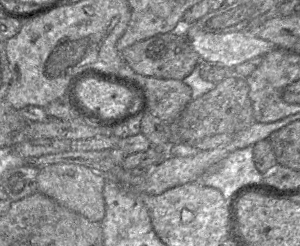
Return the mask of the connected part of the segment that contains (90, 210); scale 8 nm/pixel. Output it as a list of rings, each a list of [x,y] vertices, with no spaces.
[[[51,164],[39,168],[37,191],[61,206],[82,215],[91,222],[100,223],[105,216],[103,187],[105,176],[85,166],[76,164]]]

